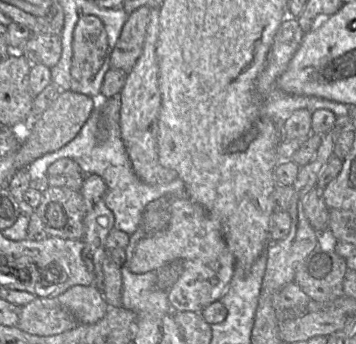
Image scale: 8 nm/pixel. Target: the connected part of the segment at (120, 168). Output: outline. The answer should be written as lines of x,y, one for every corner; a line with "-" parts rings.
100,105
71,142
55,152
45,154
28,166
27,172
32,185
45,186
49,167
62,158
70,158
77,162
84,176
97,175
104,180
106,184
105,204
114,214
115,228
129,236
134,234
140,226
143,212
148,204
167,193
175,193
184,188
184,183
180,178
166,184
143,182
132,168
121,135
120,117
119,123
104,123
103,125

